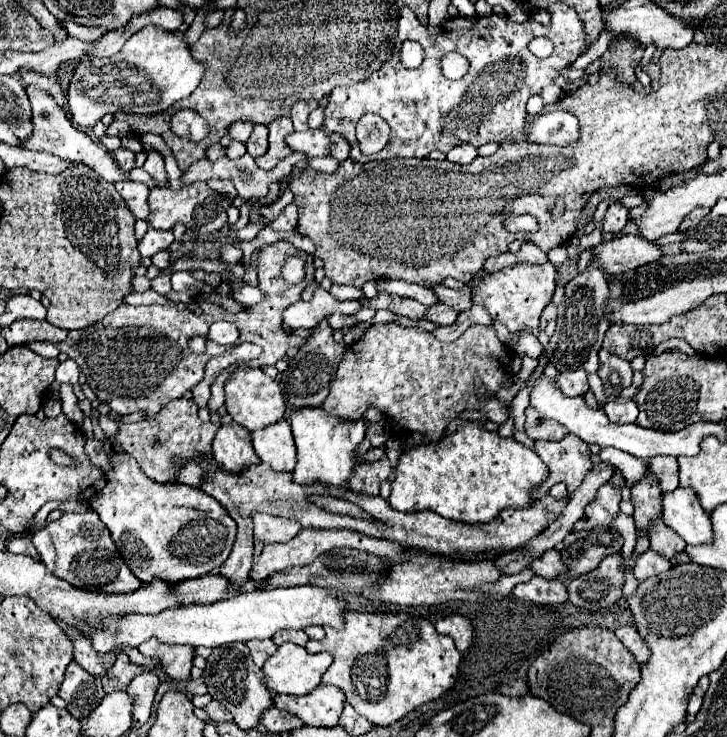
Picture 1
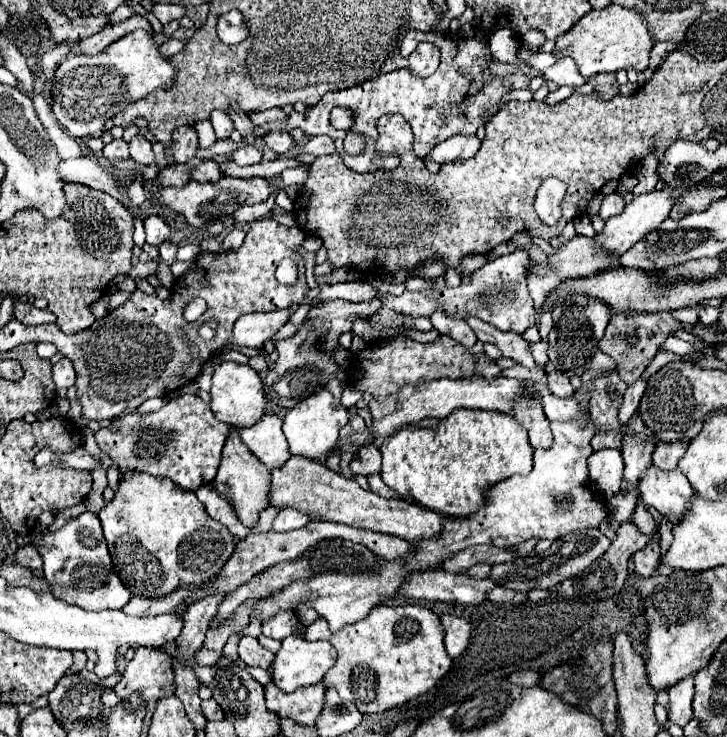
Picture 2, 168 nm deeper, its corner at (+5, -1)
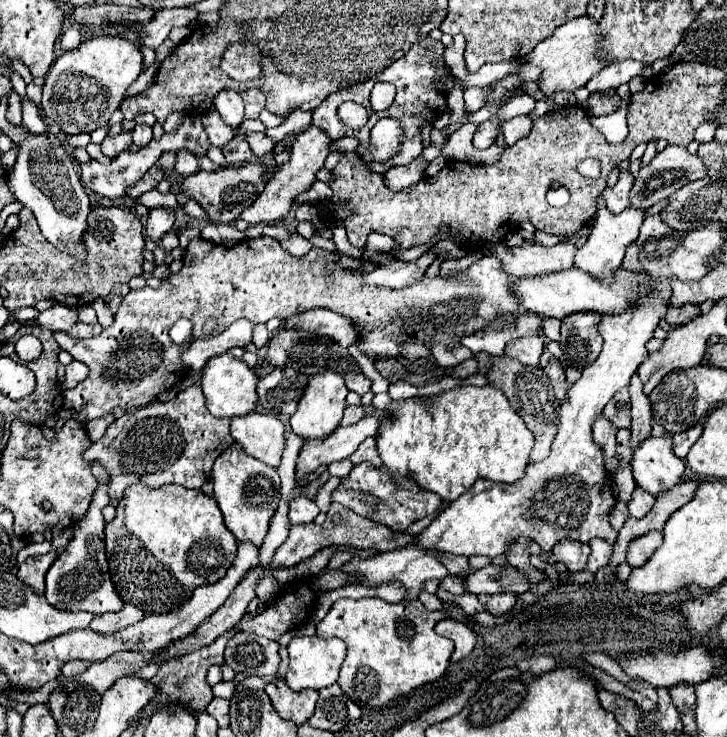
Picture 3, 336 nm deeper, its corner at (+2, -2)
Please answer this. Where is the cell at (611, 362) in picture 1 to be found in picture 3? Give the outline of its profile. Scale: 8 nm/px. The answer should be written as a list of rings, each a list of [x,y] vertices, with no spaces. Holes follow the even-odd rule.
[[[619,390],[611,402],[605,406],[603,416],[609,418],[617,428],[629,428],[631,424],[631,404],[629,404],[629,390]]]

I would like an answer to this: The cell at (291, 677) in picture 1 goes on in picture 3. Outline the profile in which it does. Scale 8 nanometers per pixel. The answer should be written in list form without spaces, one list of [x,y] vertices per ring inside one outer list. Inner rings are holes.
[[[295,636],[289,642],[287,652],[289,652],[289,670],[287,670],[285,682],[295,692],[305,690],[305,688],[321,690],[325,686],[335,684],[339,668],[341,668],[343,660],[345,660],[345,644],[339,638],[323,640],[319,636]]]

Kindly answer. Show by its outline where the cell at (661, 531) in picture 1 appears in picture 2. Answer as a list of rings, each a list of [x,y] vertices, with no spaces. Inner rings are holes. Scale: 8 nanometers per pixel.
[[[638,503],[636,511],[634,511],[634,515],[632,515],[632,523],[634,523],[644,535],[648,535],[648,537],[658,537],[658,533],[654,531],[654,529],[656,529],[656,521],[654,521],[654,517],[648,513],[648,509],[646,509],[644,503]]]

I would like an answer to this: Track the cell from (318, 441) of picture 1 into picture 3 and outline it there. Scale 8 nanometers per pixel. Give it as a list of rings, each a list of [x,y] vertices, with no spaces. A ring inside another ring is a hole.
[[[325,372],[325,374],[317,374],[309,380],[303,398],[299,400],[297,412],[291,416],[291,430],[301,436],[303,440],[323,440],[327,438],[341,422],[343,418],[343,410],[345,410],[345,396],[347,396],[347,388],[343,382],[343,376],[335,374],[335,372]]]

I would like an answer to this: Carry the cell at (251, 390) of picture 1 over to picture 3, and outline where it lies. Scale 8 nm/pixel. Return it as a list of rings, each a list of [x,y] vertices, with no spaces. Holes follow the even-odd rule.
[[[233,354],[215,356],[201,370],[201,388],[207,398],[207,410],[215,418],[235,418],[235,416],[251,414],[259,400],[257,390],[255,390],[257,382],[259,382],[259,378],[257,378],[255,370],[251,370],[243,360],[235,358]]]

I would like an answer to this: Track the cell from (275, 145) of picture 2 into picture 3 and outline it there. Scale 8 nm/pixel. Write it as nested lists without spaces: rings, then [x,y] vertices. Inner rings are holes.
[[[247,134],[247,142],[251,144],[251,150],[255,152],[257,158],[265,158],[265,156],[271,156],[273,150],[275,150],[275,142],[265,136],[265,134]]]

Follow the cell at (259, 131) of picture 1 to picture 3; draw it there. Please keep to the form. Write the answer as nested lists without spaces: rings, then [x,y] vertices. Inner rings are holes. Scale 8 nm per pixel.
[[[233,90],[219,92],[213,106],[215,106],[215,110],[219,110],[223,122],[229,124],[231,128],[237,128],[243,122],[243,100],[237,92],[233,92]]]

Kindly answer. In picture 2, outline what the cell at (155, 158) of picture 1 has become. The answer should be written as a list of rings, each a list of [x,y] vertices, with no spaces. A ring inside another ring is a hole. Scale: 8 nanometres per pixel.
[[[136,135],[132,141],[130,141],[130,157],[140,163],[140,165],[150,165],[154,163],[154,153],[152,153],[152,145],[146,137],[142,135]]]

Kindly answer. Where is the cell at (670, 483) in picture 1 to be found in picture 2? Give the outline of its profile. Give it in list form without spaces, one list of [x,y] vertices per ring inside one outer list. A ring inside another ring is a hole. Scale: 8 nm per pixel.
[[[672,441],[672,443],[658,443],[656,445],[656,451],[652,455],[652,463],[658,467],[658,469],[674,469],[678,465],[678,459],[686,453],[688,449],[688,441]]]

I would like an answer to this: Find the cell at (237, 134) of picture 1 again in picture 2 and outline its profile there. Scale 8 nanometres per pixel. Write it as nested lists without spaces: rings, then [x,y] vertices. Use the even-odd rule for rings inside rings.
[[[212,111],[210,123],[212,123],[212,127],[214,127],[218,139],[228,139],[230,133],[234,131],[234,125],[232,125],[230,117],[228,117],[224,111]]]

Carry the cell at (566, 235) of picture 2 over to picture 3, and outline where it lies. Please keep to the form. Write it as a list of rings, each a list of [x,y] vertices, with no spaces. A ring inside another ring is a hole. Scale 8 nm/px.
[[[536,230],[534,237],[536,243],[543,244],[544,246],[552,246],[566,239],[567,237],[545,234],[544,232],[541,232],[539,230]]]

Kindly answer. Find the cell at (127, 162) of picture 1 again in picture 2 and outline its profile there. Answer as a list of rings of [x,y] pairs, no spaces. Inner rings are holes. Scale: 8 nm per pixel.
[[[112,139],[112,143],[108,143],[104,147],[104,157],[106,159],[128,159],[128,143],[124,139]]]

